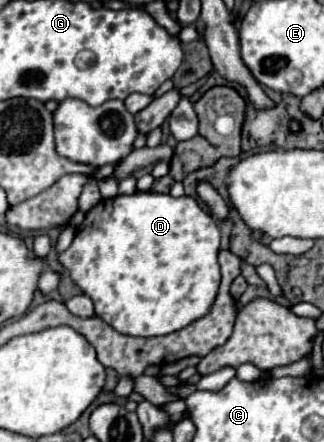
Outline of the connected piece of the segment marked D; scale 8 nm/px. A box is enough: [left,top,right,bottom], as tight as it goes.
[59,191,221,337]

